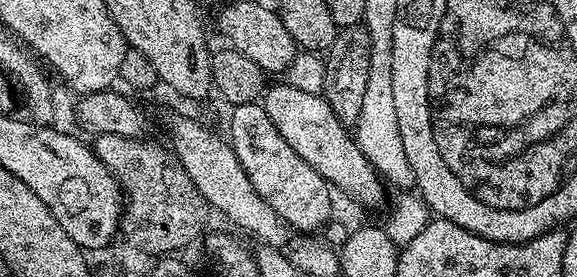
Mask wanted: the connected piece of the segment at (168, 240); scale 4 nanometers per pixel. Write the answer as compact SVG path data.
M102 133L94 139L96 156L102 161L102 165L106 165L106 169L110 169L126 200L120 216L119 234L125 244L136 246L155 257L180 253L183 247L190 246L200 234L205 234L204 226L208 223L210 206L206 197L198 191L187 175L186 169L181 167L179 160L167 146L159 147L156 143L143 143L144 141L140 137L131 139L118 133Z

